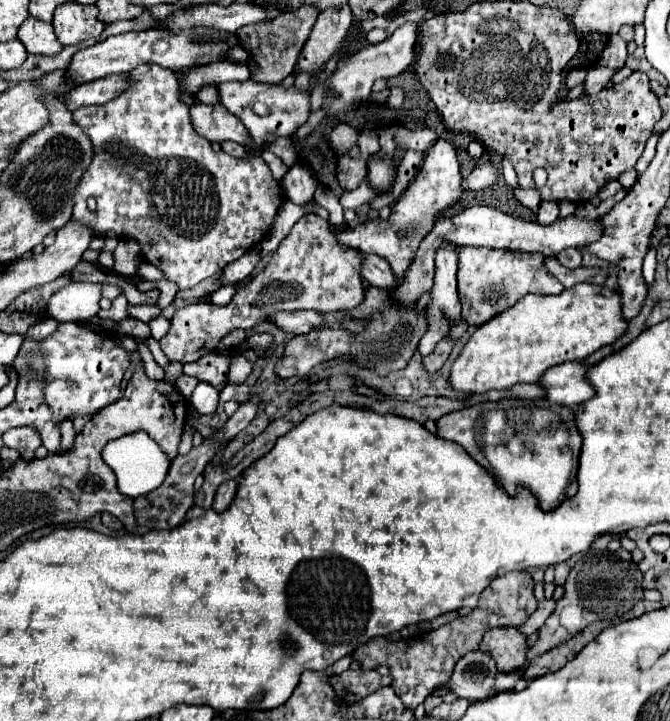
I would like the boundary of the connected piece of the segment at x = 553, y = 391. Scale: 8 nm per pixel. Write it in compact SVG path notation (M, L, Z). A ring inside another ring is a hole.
M564 362L542 374L538 386L546 390L546 400L560 406L578 406L592 398L594 388L586 382L582 362Z

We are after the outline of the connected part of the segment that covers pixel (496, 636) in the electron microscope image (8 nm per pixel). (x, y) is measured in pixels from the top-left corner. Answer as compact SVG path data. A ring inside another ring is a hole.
M494 628L486 632L480 648L494 656L500 672L510 674L526 666L526 636L516 628Z

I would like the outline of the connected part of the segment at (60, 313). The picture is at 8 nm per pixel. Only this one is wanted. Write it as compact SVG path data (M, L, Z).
M72 282L70 286L58 290L50 298L46 312L62 322L78 322L96 316L98 302L100 302L100 284Z

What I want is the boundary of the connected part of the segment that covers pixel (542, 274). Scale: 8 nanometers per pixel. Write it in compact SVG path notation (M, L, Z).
M458 248L460 264L458 266L478 266L478 268L460 268L458 272L458 294L462 304L462 320L468 324L484 324L492 316L516 304L526 294L560 294L564 286L544 270L542 254L528 252L508 252L492 248Z

